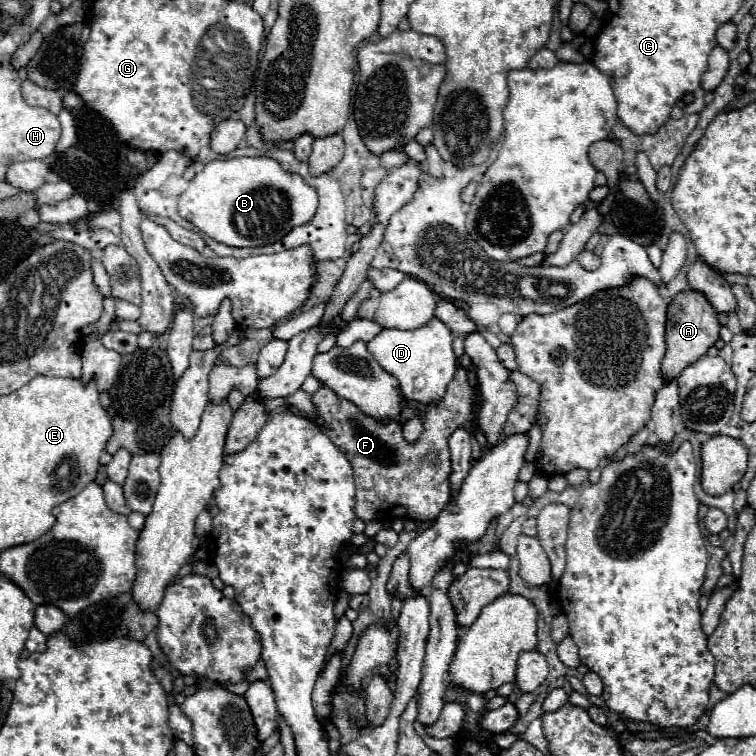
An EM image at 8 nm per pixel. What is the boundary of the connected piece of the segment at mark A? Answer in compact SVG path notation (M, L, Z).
M686 290L672 298L668 306L668 322L666 322L666 354L662 360L662 376L664 382L678 378L678 374L688 366L694 364L700 356L706 354L706 350L718 340L718 318L714 308L708 304L704 294Z

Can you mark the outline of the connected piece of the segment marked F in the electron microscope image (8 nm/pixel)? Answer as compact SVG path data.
M458 368L452 382L446 388L446 396L440 404L428 404L424 414L424 430L416 442L404 442L402 438L402 426L406 420L414 416L414 402L406 400L402 402L400 422L390 420L387 424L370 418L368 414L362 414L356 404L350 400L338 398L328 386L320 386L312 394L312 404L318 412L318 418L324 422L318 426L348 458L352 470L354 470L354 482L356 482L356 516L364 522L378 520L382 524L398 520L398 518L412 518L412 520L434 520L444 504L450 500L450 484L448 476L452 474L450 466L450 452L448 452L448 436L460 424L464 422L464 428L468 432L472 426L476 426L476 438L484 452L488 452L488 440L484 432L478 428L478 416L474 414L474 408L482 404L480 388L470 386L468 382L468 370Z

